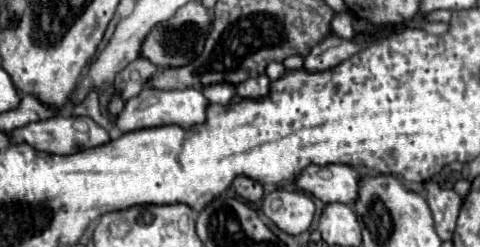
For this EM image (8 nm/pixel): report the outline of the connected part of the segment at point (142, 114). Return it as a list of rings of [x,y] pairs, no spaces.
[[[142,89],[140,95],[126,101],[124,111],[116,119],[116,127],[122,133],[146,129],[146,127],[158,127],[158,125],[180,125],[180,127],[192,127],[206,119],[204,109],[208,105],[208,99],[198,89],[174,89],[174,91],[158,91],[158,89]]]

